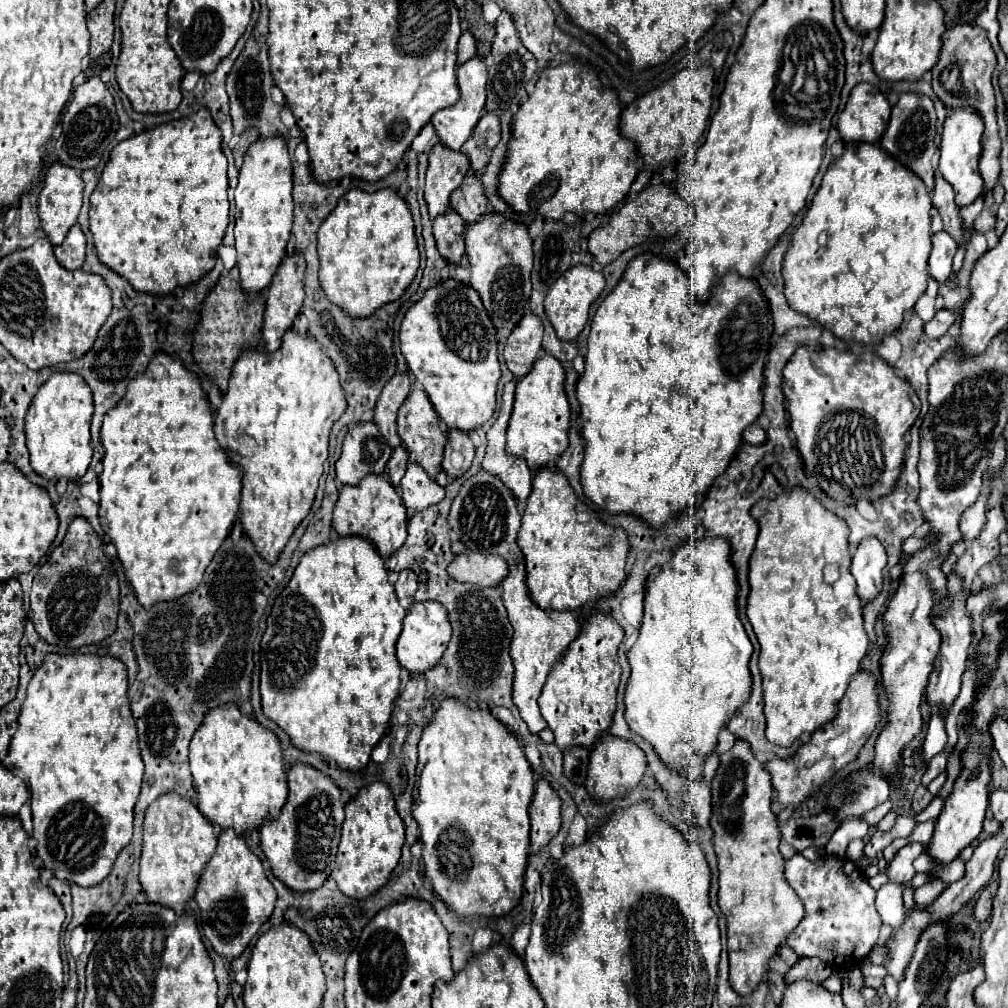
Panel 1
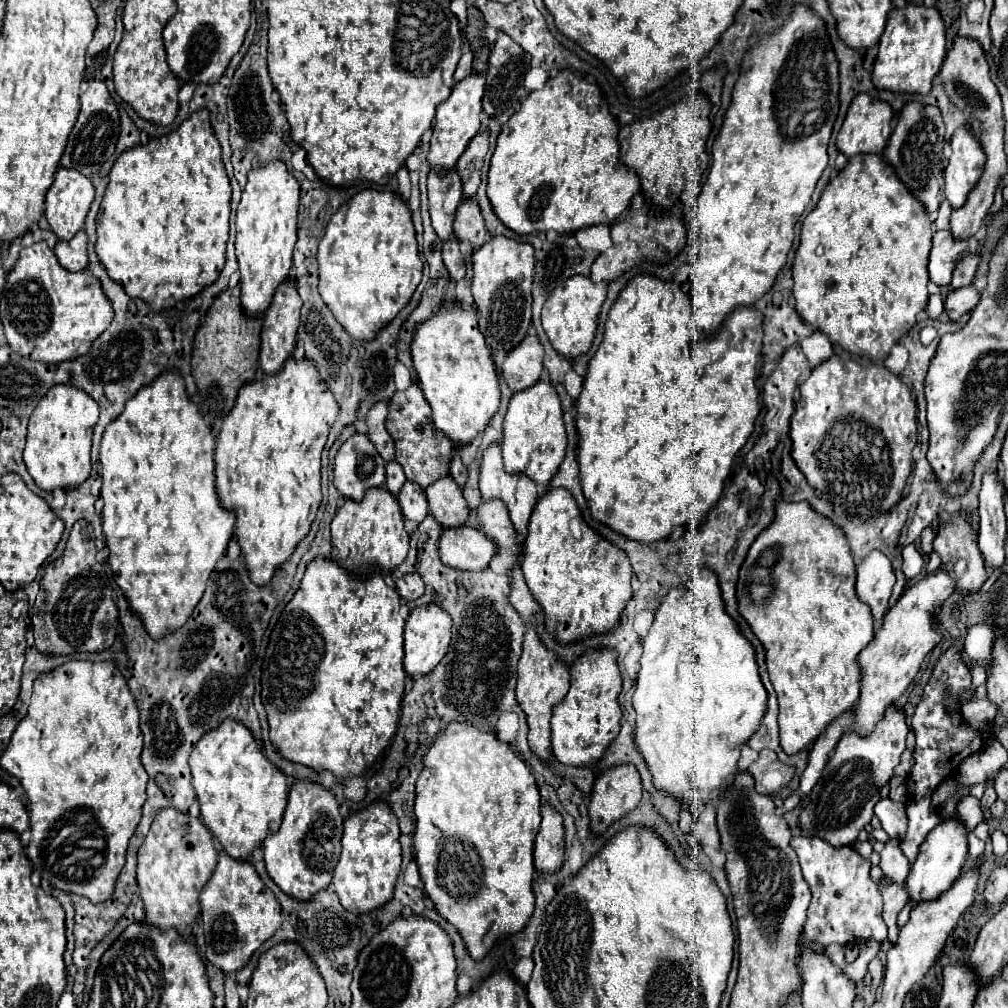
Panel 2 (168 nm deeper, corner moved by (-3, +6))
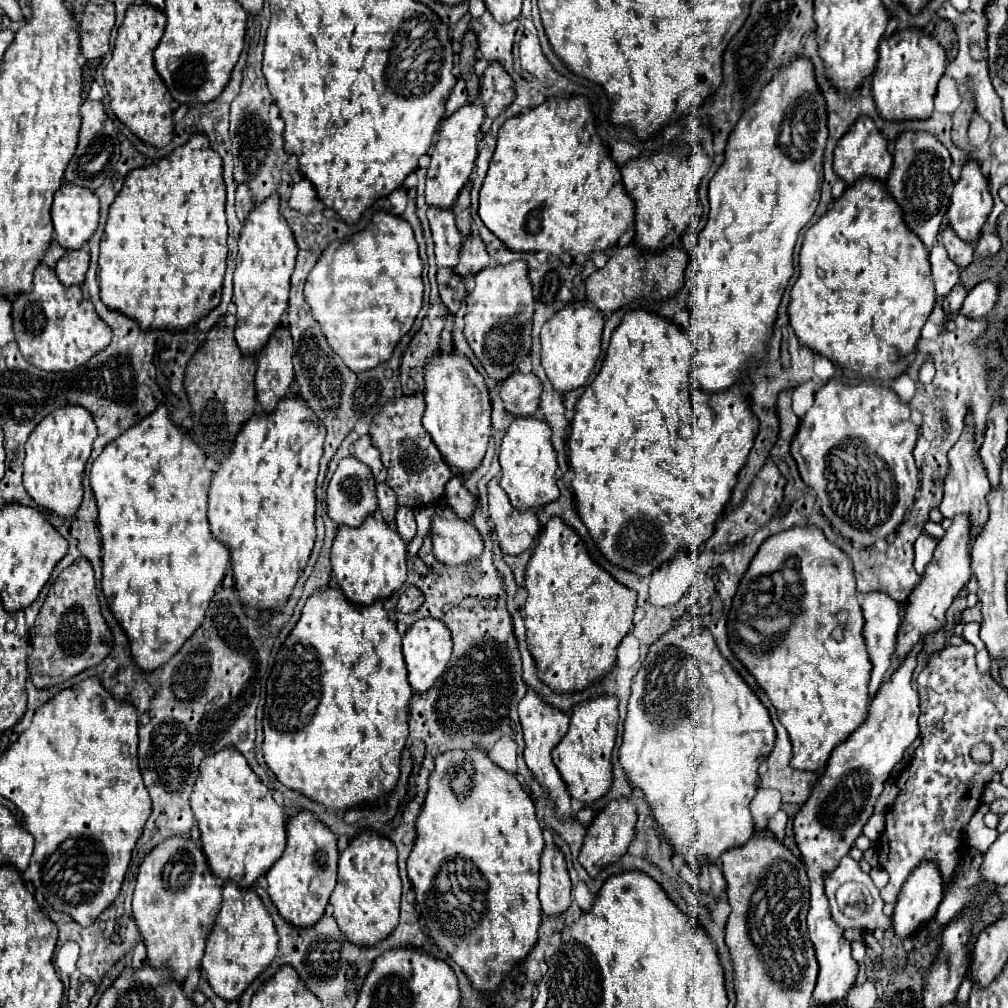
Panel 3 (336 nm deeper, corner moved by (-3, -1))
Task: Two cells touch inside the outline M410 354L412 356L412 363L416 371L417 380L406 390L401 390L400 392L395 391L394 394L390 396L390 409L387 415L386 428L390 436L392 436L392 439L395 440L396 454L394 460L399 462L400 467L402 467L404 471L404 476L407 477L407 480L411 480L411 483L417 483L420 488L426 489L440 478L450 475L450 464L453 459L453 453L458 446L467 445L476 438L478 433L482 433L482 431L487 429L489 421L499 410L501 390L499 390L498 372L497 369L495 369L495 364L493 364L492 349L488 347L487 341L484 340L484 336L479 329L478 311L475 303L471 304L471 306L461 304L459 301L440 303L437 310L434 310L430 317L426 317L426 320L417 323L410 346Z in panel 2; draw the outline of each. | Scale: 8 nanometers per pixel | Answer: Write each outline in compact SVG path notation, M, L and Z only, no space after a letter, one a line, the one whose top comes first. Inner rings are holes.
M447 301L443 304L440 303L437 310L434 310L430 317L426 317L426 320L417 323L417 327L413 333L412 344L410 346L410 354L412 356L413 367L416 371L417 383L421 390L423 390L423 394L429 403L429 407L431 407L432 423L435 428L438 428L439 431L443 431L444 435L447 435L448 439L452 440L452 443L456 443L457 447L460 445L467 445L476 438L478 433L482 433L482 431L487 429L489 421L499 410L501 390L499 390L498 372L497 369L495 369L495 364L493 364L494 361L492 349L488 347L487 341L484 340L484 336L479 329L478 311L475 303L471 304L471 306L461 304L459 301Z
M417 380L406 390L395 391L390 396L390 409L387 415L386 428L395 440L396 454L394 460L399 462L404 476L420 488L428 488L440 478L450 475L450 464L456 443L448 439L443 431L439 431L432 423L432 410L419 387Z

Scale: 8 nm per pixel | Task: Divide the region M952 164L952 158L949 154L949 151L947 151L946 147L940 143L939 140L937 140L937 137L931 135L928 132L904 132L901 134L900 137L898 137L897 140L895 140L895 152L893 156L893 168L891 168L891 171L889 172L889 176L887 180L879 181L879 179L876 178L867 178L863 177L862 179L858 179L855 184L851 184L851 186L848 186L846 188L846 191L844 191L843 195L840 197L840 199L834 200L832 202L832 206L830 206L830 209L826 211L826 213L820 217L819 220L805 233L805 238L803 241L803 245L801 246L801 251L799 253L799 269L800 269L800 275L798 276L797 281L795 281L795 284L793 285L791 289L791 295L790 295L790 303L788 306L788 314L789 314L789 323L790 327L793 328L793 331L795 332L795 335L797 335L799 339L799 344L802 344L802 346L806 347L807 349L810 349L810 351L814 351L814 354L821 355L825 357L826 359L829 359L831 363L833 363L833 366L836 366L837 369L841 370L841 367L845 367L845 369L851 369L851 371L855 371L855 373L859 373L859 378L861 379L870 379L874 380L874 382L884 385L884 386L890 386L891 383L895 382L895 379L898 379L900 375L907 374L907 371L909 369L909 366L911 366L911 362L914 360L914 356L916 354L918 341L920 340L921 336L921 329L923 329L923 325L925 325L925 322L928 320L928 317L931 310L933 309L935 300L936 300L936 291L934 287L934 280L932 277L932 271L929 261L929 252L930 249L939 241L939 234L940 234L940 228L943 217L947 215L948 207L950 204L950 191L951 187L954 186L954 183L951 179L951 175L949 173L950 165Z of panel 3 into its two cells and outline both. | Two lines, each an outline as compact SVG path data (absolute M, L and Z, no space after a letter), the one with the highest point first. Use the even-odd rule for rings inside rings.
M904 132L895 140L893 168L885 185L891 197L899 204L904 223L917 235L927 250L939 241L943 217L950 204L950 191L954 183L949 173L952 158L937 137L928 132Z
M867 177L858 179L855 184L848 186L840 199L832 202L830 209L806 231L804 237L799 253L800 275L791 289L791 302L788 306L790 327L793 328L795 335L797 335L799 344L810 349L810 351L814 351L814 354L829 359L833 366L836 366L839 370L841 370L841 367L845 367L845 369L851 369L851 371L859 373L857 377L861 379L870 379L880 385L890 386L900 375L907 374L916 354L921 329L928 320L937 297L929 261L930 250L923 246L917 235L912 234L910 227L907 227L906 223L904 223L904 216L899 204L887 191L885 182Z

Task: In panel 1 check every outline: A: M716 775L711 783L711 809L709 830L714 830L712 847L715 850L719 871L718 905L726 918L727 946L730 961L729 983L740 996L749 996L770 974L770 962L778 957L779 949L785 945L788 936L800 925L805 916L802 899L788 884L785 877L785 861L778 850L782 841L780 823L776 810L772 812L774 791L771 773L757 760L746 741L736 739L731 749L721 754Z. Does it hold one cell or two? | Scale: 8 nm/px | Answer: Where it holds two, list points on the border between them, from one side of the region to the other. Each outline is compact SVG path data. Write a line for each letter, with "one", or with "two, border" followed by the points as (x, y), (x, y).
A: one

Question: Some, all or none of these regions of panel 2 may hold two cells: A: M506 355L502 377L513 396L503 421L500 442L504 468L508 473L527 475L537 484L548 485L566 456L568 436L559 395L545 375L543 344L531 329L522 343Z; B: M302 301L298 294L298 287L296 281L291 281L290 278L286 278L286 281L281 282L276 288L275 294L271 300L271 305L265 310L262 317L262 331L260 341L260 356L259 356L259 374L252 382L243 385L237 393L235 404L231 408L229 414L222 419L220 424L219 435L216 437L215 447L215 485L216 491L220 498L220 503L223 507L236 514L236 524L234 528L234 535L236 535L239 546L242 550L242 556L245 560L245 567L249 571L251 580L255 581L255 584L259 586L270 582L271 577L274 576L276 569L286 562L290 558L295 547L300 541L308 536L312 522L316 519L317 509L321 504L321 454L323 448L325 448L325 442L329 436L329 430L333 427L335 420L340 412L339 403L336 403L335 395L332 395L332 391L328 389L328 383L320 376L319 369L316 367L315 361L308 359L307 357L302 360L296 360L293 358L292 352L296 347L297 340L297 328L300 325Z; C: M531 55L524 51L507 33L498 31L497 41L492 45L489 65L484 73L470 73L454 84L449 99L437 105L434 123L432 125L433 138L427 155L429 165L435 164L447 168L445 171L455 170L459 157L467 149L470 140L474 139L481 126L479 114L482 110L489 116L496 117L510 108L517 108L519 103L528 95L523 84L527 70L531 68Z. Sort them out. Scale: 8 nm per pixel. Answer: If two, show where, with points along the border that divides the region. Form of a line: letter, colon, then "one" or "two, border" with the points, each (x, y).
A: two, border (545, 375), (528, 387), (513, 393)
B: two, border (291, 356), (276, 372), (260, 372)
C: two, border (484, 73), (485, 84), (481, 98), (482, 109)

